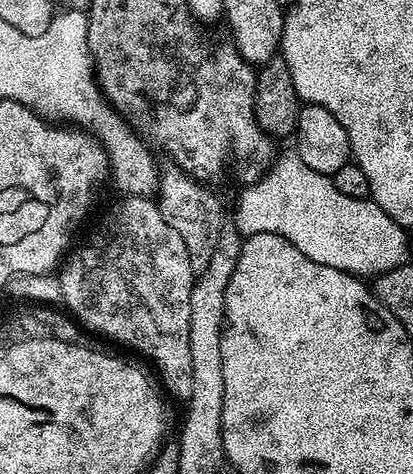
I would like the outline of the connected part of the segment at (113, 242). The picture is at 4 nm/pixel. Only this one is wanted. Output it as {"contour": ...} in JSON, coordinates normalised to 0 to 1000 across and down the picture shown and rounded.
{"contour":[[[305,411],[286,422],[237,466],[235,481],[215,496],[215,513],[201,515],[199,521],[179,519],[155,540],[143,563],[148,639],[167,646],[179,656],[174,662],[184,679],[215,698],[237,698],[283,724],[305,724],[308,730],[324,732],[337,747],[370,757],[402,821],[424,840],[455,844],[467,802],[458,688],[472,574],[462,542],[453,542],[453,517],[443,517],[443,500],[433,500],[433,492],[424,492],[424,483],[404,475],[387,435],[368,418]]]}

